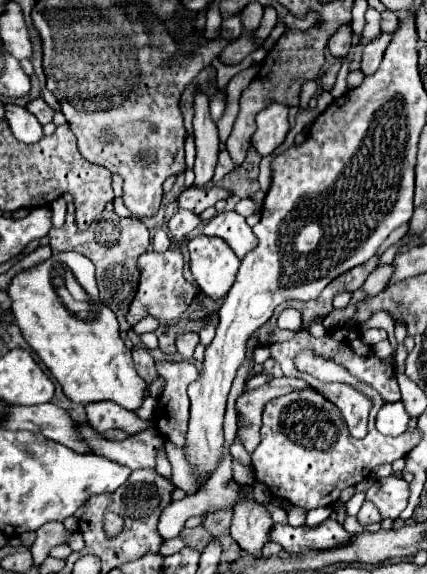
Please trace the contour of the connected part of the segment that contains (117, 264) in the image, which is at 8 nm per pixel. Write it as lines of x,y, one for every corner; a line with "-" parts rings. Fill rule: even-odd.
70,202
67,205
65,226
61,230
53,228
49,232
49,246
51,246
53,252
75,250
75,252
87,256
95,264
95,278
97,278
97,284
99,284
103,304
115,312
123,332
131,330
125,316
127,316
129,304
131,304
131,300
135,298
135,292
137,292
137,282
139,282
137,258
143,252
147,252
147,248
149,248
147,226
139,218
133,218
133,216
119,218
119,216
115,216
115,212
105,210
99,218
93,220
89,230
81,232
75,226
75,205

